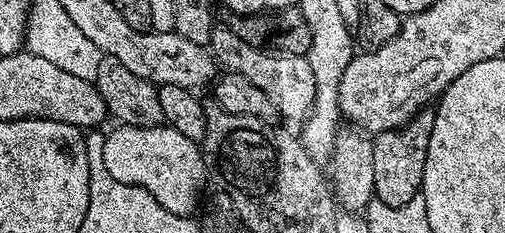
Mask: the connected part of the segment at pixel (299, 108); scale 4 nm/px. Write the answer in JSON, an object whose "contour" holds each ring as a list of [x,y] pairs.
{"contour":[[[214,26],[213,36],[208,41],[211,54],[226,72],[234,71],[271,97],[278,116],[284,119],[304,120],[313,109],[315,97],[315,81],[311,73],[308,58],[304,55],[278,55],[272,51],[255,49],[247,45],[247,41],[239,41],[235,33],[229,31],[228,26]]]}

